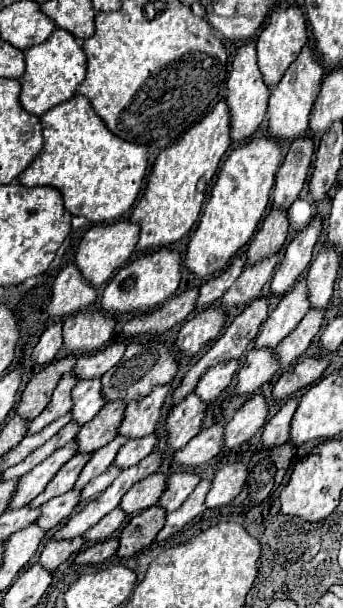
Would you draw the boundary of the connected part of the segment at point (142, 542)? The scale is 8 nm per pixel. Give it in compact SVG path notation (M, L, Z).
M153 506L135 514L121 532L121 544L119 544L117 556L121 558L133 556L141 548L149 546L159 534L159 530L165 526L165 516L167 512L161 506Z

